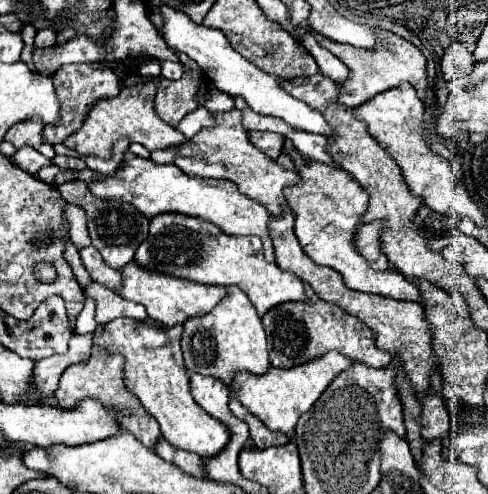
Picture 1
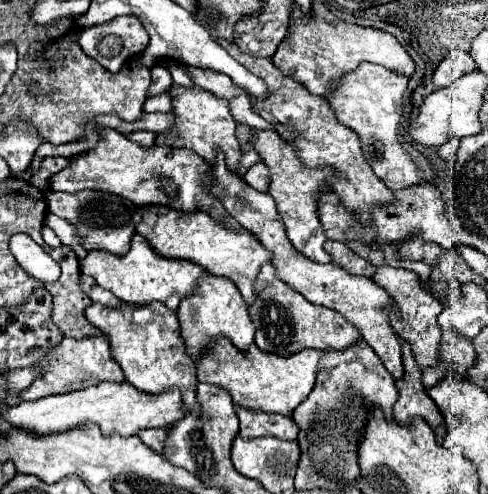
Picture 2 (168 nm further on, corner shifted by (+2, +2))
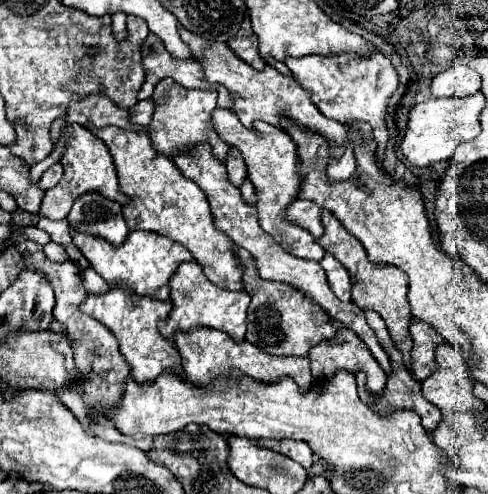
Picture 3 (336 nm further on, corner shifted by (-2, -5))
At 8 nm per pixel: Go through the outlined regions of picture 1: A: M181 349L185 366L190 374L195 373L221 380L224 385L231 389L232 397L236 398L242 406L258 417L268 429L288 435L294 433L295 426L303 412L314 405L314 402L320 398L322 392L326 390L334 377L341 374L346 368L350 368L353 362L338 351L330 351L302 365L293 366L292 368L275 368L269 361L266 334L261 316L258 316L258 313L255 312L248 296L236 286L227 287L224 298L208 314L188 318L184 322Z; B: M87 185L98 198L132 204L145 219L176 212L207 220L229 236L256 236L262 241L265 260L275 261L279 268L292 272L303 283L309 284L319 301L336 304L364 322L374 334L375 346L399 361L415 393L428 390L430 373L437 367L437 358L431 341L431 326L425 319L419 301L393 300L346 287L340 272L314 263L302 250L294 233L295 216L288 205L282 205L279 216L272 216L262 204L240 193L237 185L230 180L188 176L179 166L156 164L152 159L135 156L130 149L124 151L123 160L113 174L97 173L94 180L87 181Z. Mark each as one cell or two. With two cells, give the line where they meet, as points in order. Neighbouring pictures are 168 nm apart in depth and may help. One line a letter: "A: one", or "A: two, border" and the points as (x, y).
A: two, border (271, 365), (259, 374), (251, 373), (247, 370), (237, 371), (232, 376), (230, 387)
B: two, border (273, 216), (268, 223), (268, 235), (273, 247), (275, 260)

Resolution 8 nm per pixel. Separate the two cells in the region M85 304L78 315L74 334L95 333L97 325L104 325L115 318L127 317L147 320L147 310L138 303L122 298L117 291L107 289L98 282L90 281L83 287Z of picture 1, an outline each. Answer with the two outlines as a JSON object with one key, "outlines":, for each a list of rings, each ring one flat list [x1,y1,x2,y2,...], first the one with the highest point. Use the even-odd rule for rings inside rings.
{"outlines":[[[90,281,83,287,83,292,95,302,95,320,97,325,104,325,115,318,127,317,134,320,147,320,147,310,138,303,122,298,117,291,107,289,98,282]],[[85,297,85,304,82,312,78,315,74,334,84,335,95,333,97,323,95,320,95,302,92,298]]]}

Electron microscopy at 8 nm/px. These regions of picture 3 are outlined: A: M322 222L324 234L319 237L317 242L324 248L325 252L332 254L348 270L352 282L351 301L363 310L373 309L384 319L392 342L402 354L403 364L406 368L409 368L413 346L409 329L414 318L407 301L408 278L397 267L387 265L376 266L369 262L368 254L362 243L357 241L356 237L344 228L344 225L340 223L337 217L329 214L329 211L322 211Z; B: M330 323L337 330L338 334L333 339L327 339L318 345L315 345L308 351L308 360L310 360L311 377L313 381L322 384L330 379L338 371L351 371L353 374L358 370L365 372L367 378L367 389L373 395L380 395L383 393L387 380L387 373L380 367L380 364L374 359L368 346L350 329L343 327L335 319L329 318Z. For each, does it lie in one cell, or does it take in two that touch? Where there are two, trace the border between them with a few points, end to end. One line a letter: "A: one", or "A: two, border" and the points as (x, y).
A: one
B: one

